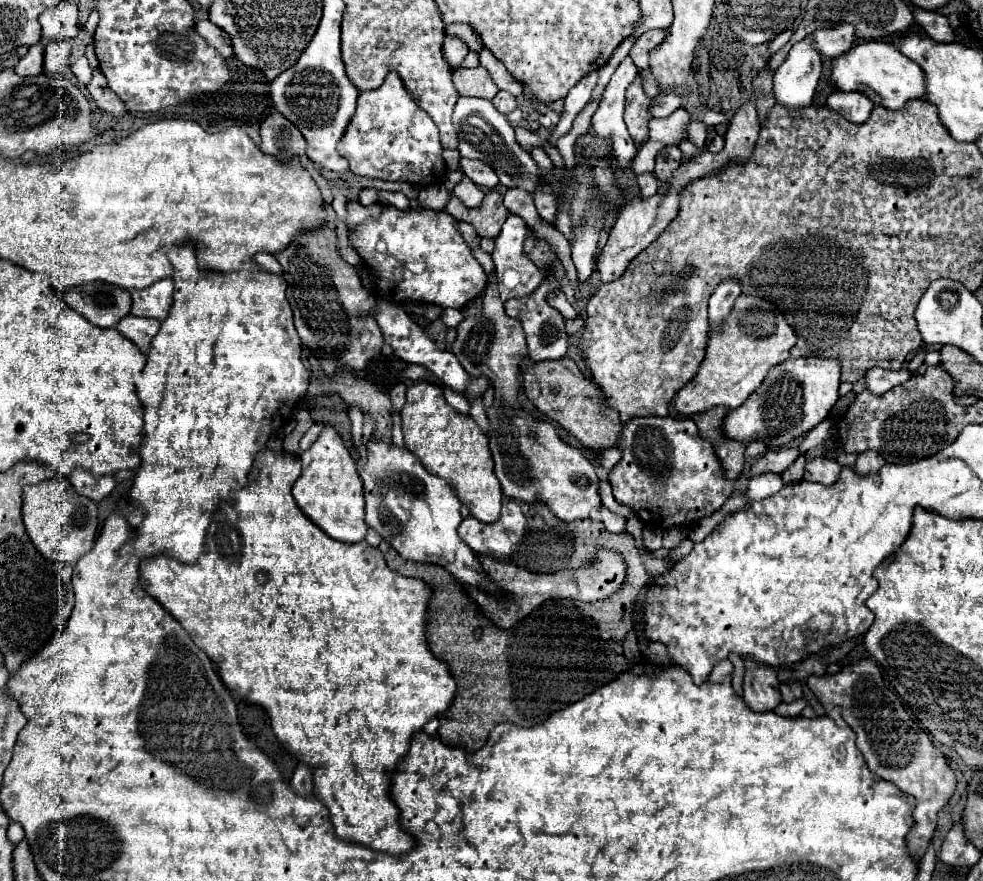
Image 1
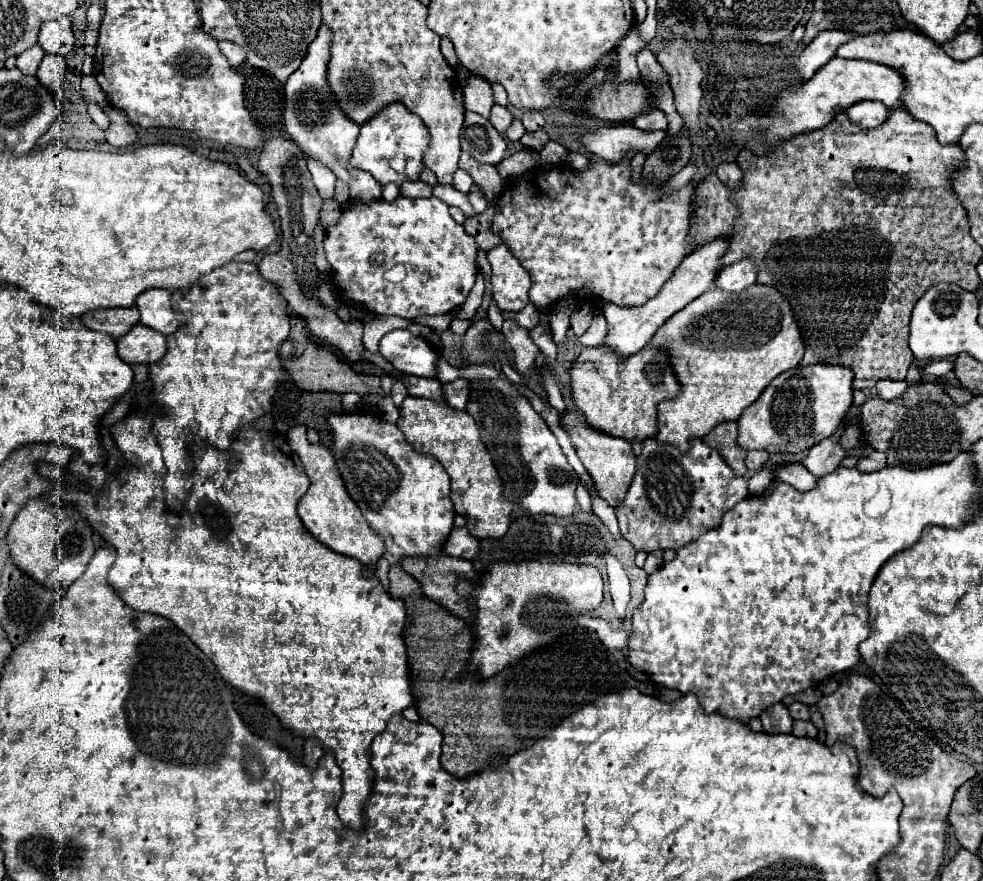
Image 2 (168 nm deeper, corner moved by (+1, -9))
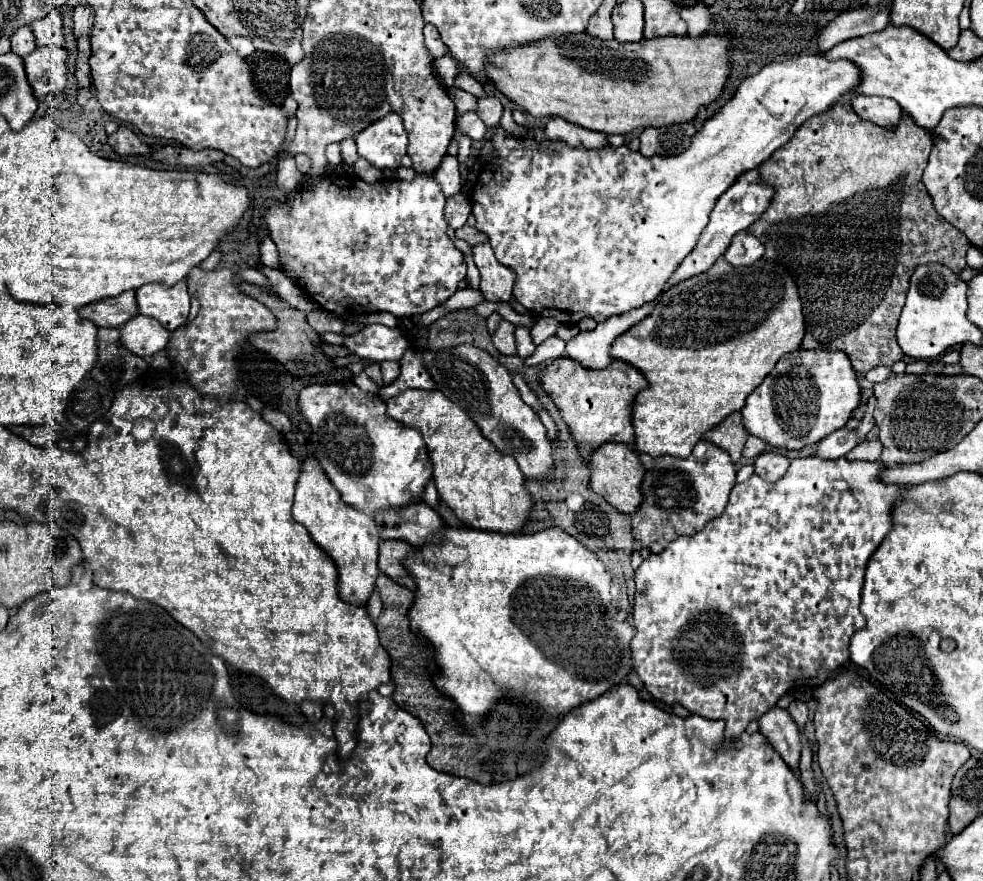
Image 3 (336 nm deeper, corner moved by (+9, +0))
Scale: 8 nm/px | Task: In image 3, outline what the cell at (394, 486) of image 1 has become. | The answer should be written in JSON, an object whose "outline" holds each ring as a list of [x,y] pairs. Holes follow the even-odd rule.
{"outline":[[[315,383],[299,391],[299,409],[311,425],[315,457],[347,505],[373,517],[375,511],[405,507],[421,499],[423,487],[431,479],[431,461],[427,457],[425,441],[419,431],[387,417],[385,403],[379,399],[379,395],[359,389],[355,383]]]}

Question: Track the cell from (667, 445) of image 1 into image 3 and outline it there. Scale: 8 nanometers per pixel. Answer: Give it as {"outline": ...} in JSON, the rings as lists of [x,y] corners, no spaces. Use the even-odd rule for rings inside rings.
{"outline":[[[699,441],[689,459],[677,459],[669,455],[655,459],[655,469],[645,473],[641,485],[643,503],[639,511],[631,515],[635,539],[643,547],[649,547],[653,541],[667,545],[675,537],[695,535],[711,519],[725,511],[729,493],[735,485],[735,475],[737,467],[733,465],[727,451],[707,441]]]}

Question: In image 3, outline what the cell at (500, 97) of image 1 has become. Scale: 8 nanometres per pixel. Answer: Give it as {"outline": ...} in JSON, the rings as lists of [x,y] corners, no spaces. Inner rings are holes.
{"outline":[[[479,97],[475,113],[481,117],[481,121],[487,127],[497,127],[499,119],[501,119],[501,113],[503,113],[503,105],[497,97]]]}

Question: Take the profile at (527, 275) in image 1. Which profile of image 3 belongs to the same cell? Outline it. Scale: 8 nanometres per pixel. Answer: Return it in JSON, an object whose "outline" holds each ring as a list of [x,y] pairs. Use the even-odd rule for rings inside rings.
{"outline":[[[489,243],[473,247],[473,261],[479,269],[479,277],[481,277],[479,291],[483,293],[485,301],[493,301],[493,303],[509,301],[515,285],[513,271],[509,267],[503,267],[495,259]]]}

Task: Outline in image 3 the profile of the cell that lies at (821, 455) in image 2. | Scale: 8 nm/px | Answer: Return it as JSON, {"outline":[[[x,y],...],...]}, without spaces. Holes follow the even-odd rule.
{"outline":[[[841,427],[835,433],[827,435],[825,439],[819,441],[817,445],[817,457],[825,457],[825,459],[839,459],[845,457],[855,445],[859,445],[859,437],[855,431]]]}

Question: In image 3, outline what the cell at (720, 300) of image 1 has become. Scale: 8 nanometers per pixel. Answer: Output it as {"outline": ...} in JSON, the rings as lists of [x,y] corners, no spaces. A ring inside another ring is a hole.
{"outline":[[[741,231],[735,235],[729,249],[725,251],[725,259],[735,267],[743,267],[761,259],[763,253],[765,253],[763,243],[749,231]]]}

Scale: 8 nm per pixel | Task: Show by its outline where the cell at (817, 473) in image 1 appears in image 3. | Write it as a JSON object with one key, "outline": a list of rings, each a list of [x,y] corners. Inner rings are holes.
{"outline":[[[769,451],[769,453],[759,455],[755,459],[753,467],[755,467],[755,475],[759,475],[761,479],[779,481],[785,475],[787,467],[789,467],[789,459],[783,457],[783,455],[777,455],[773,451]]]}

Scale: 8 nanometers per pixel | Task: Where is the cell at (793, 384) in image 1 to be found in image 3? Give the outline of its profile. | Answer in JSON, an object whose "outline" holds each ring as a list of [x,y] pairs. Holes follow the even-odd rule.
{"outline":[[[797,349],[779,359],[777,367],[747,397],[741,413],[749,435],[759,437],[773,447],[799,451],[807,445],[819,443],[835,429],[841,429],[859,407],[859,401],[861,387],[845,353]]]}

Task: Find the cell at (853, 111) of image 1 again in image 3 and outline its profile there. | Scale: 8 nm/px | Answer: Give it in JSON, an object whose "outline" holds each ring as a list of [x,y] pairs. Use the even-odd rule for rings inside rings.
{"outline":[[[855,95],[853,97],[853,111],[865,121],[871,121],[879,127],[889,127],[889,129],[897,127],[903,117],[901,107],[893,99],[887,99],[887,97]]]}

